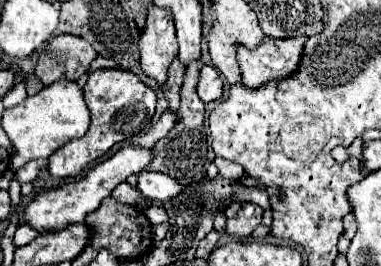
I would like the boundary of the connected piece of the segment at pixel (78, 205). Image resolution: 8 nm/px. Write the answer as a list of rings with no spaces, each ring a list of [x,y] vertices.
[[[131,144],[123,146],[111,158],[93,166],[85,178],[37,194],[37,198],[25,208],[25,224],[29,224],[39,234],[49,234],[49,232],[59,232],[71,224],[83,222],[89,212],[99,210],[103,198],[111,196],[111,192],[115,190],[115,186],[119,182],[125,182],[125,178],[129,174],[139,174],[151,162],[151,158],[153,156],[151,156],[149,148],[139,148],[139,146],[131,146]]]

